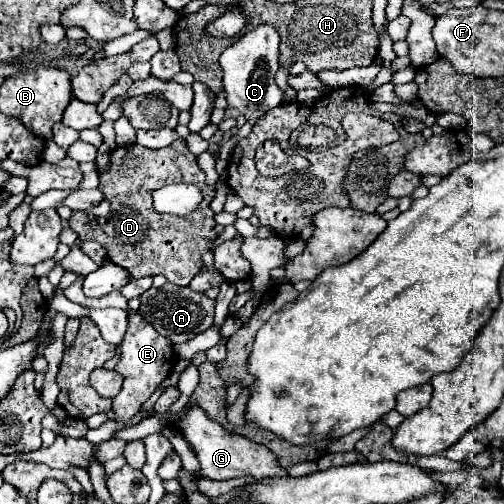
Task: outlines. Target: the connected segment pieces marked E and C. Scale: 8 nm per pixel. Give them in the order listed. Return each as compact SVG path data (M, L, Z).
M141 315L129 317L129 327L119 345L119 353L121 361L115 365L115 371L123 375L123 389L113 399L113 411L115 411L115 421L127 421L153 395L155 385L159 385L169 375L169 371L175 365L175 355L171 351L171 343L163 339Z
M263 25L261 29L251 29L237 43L229 45L219 57L227 95L227 109L237 109L251 125L255 125L269 109L279 107L283 103L283 91L275 85L275 73L279 69L277 57L279 33L267 25Z

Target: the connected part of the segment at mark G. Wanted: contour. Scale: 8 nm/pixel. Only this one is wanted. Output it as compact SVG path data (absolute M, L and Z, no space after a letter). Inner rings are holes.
M191 407L187 411L187 415L181 419L179 423L183 437L189 441L189 445L195 449L197 459L201 461L201 475L209 477L209 479L233 479L233 477L255 477L255 479L263 479L263 477L283 477L287 475L287 471L277 463L275 455L271 451L267 451L267 447L253 443L241 435L235 433L227 433L223 427L219 427L215 421L207 419L207 415L203 415L203 411L199 411L199 407Z

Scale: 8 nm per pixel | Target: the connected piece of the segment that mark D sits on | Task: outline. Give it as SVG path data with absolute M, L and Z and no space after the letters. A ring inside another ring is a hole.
M177 139L163 149L147 149L139 145L123 145L113 149L111 167L109 171L101 173L99 191L105 195L105 199L111 201L111 213L107 221L93 229L89 225L87 213L75 211L69 219L69 225L79 235L79 239L91 239L103 245L109 259L115 265L127 269L135 279L161 273L169 283L189 285L189 281L203 267L201 255L209 249L209 243L217 237L217 233L213 231L215 221L209 207L215 189L205 185L205 173L199 169L197 157L187 149L187 143ZM169 183L193 183L201 189L203 201L195 213L177 217L161 215L153 209L151 191Z

